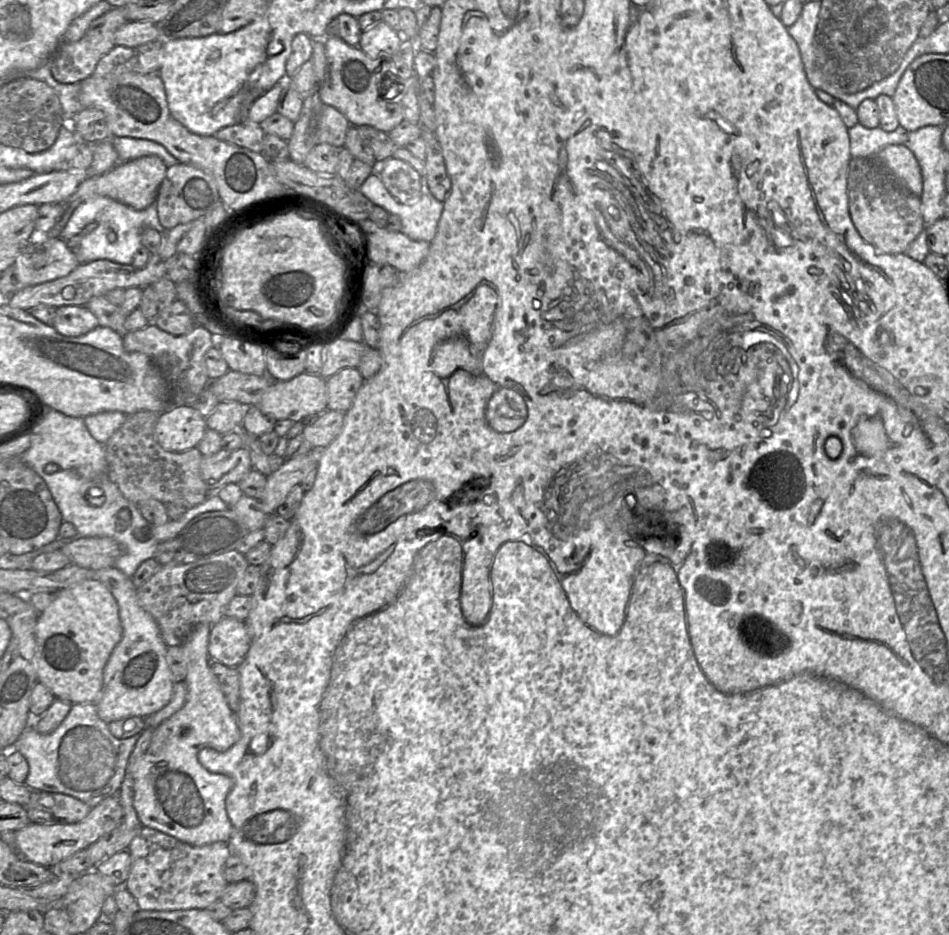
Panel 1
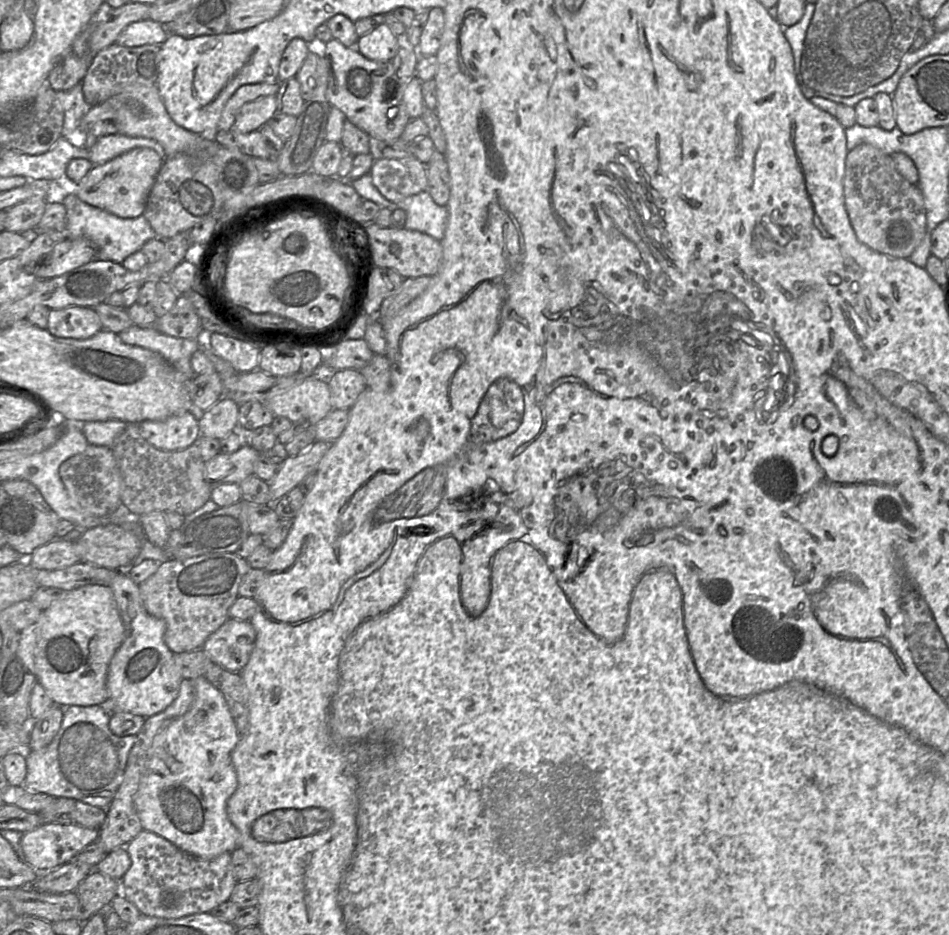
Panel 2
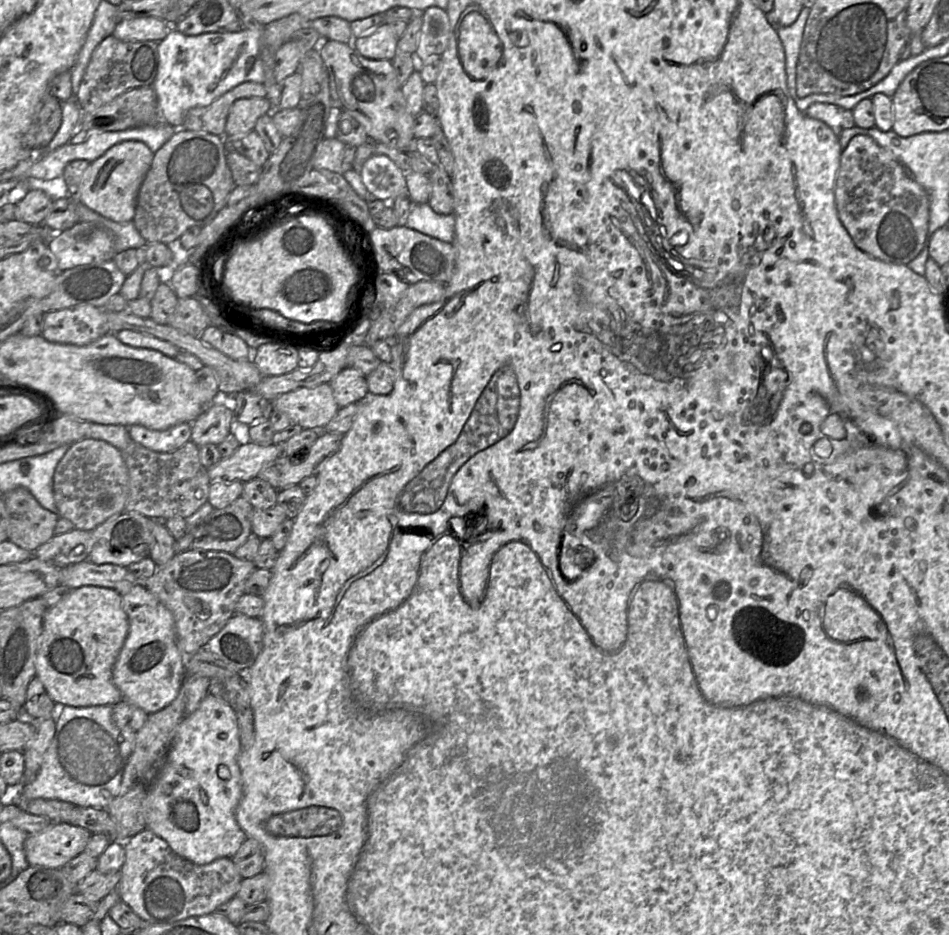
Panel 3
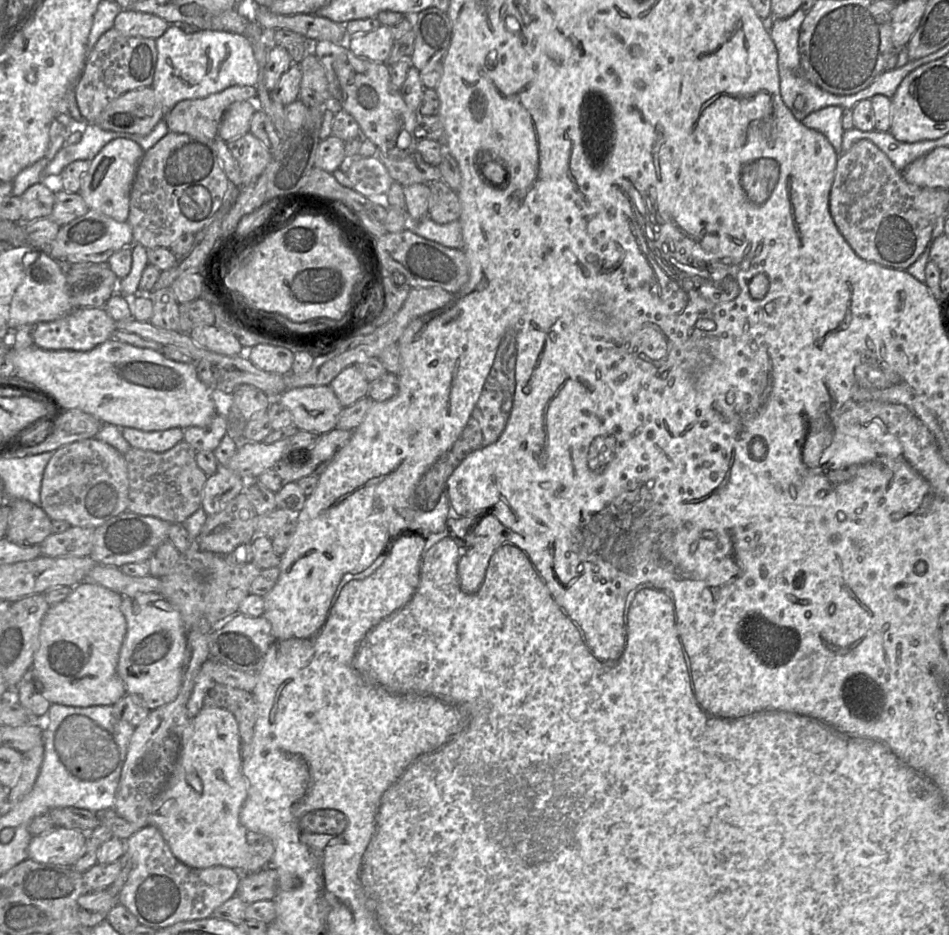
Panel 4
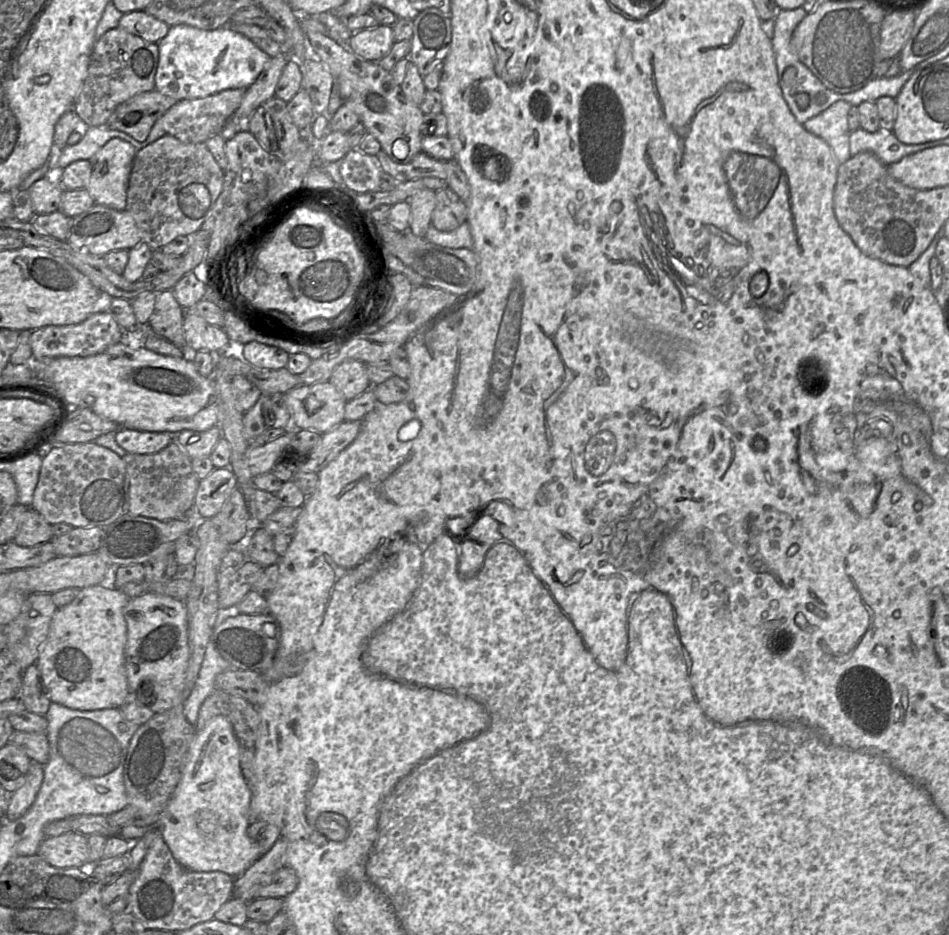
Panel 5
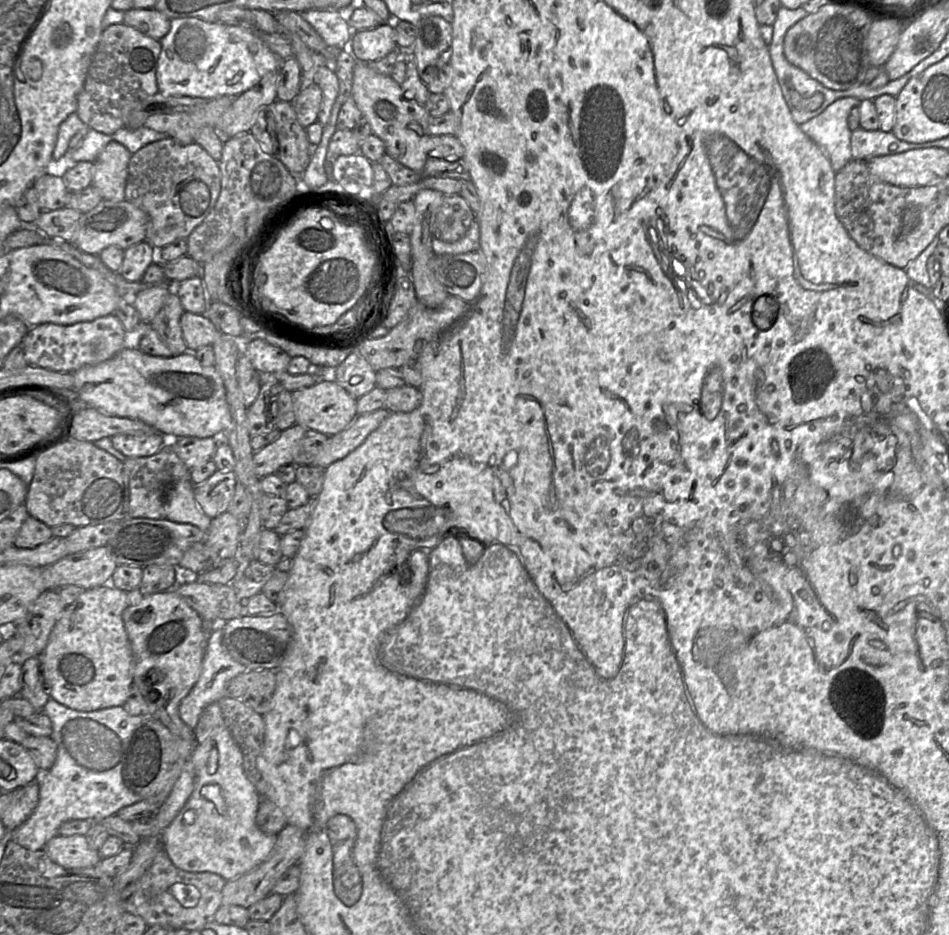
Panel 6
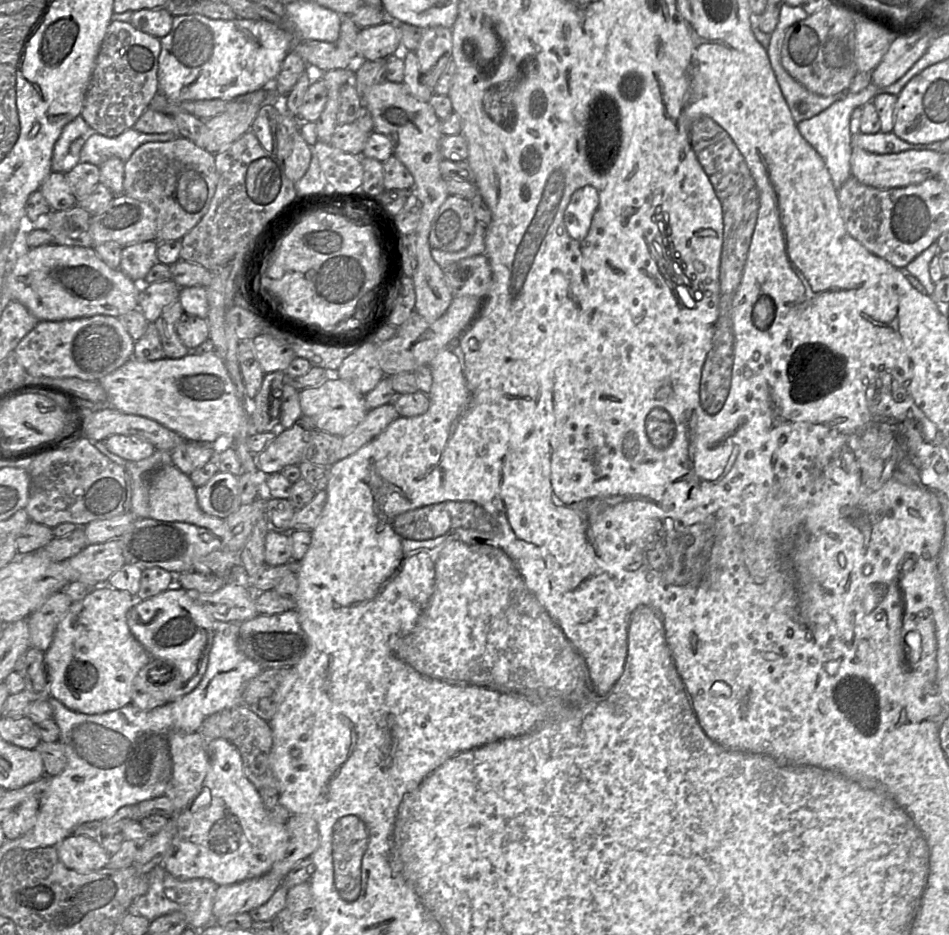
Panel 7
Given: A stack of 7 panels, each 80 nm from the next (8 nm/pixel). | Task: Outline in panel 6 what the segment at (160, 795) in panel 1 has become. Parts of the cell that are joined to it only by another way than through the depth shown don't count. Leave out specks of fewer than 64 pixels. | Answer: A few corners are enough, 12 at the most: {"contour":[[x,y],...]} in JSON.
{"contour":[[230,731],[191,755],[195,787],[162,832],[187,872],[226,881],[276,836]]}

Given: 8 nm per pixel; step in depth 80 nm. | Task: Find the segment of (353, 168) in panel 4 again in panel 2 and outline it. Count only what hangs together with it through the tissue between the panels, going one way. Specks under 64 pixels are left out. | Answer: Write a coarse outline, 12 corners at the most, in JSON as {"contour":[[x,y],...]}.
{"contour":[[398,159],[375,160],[370,175],[389,201],[421,192]]}

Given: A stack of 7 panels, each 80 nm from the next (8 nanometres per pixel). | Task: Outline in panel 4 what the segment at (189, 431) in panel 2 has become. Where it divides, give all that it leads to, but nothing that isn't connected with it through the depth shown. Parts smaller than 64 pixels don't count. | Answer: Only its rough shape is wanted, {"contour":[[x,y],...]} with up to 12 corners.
{"contour":[[121,428],[132,448],[166,452],[183,440],[184,430],[146,432]]}

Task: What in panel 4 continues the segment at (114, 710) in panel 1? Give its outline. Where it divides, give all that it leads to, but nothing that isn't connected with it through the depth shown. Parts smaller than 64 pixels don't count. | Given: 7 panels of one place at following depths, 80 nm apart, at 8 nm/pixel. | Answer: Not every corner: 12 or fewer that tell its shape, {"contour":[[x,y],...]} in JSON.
{"contour":[[160,593],[123,596],[117,671],[150,711],[182,685],[187,631]]}

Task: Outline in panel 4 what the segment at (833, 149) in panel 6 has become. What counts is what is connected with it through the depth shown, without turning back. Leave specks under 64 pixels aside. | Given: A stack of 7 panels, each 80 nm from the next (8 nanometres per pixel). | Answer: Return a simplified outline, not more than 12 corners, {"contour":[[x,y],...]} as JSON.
{"contour":[[827,106],[801,122],[823,134],[841,154],[844,129],[840,106]]}

